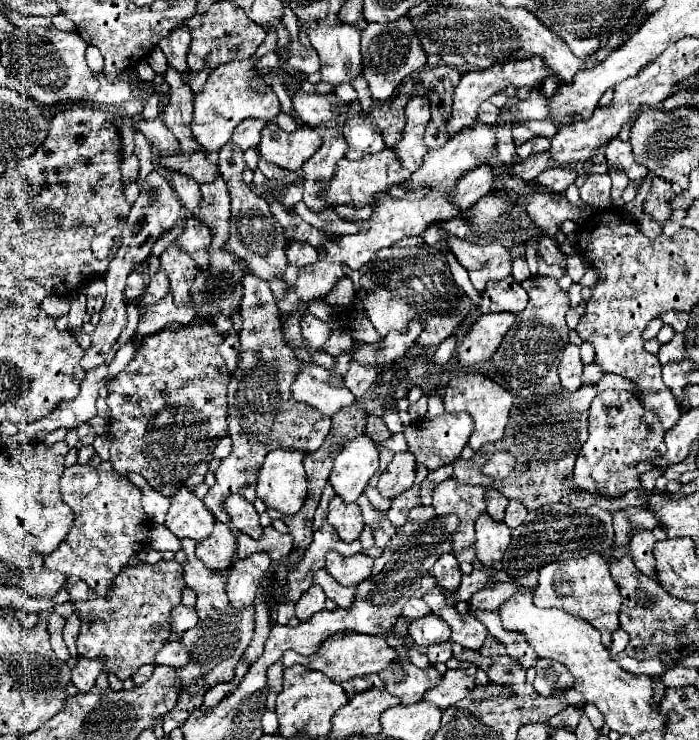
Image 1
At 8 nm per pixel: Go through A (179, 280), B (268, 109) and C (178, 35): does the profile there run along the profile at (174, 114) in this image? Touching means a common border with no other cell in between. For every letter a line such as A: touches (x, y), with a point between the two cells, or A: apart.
A: apart
B: touches (190, 124)
C: touches (175, 69)

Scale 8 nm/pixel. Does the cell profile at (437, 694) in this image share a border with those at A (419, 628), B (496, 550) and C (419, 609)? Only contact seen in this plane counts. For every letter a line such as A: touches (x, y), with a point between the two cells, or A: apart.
A: apart
B: apart
C: apart

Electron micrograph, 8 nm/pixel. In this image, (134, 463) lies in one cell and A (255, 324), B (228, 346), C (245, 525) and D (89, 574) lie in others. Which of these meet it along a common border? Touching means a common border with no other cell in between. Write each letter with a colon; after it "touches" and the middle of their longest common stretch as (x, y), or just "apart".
A: touches (226, 402)
B: touches (222, 356)
C: apart
D: touches (117, 472)

